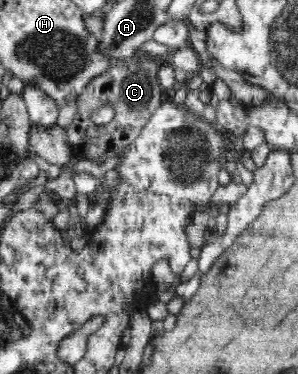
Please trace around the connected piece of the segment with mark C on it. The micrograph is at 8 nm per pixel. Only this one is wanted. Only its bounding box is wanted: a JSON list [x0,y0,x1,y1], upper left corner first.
[67,51,163,168]

